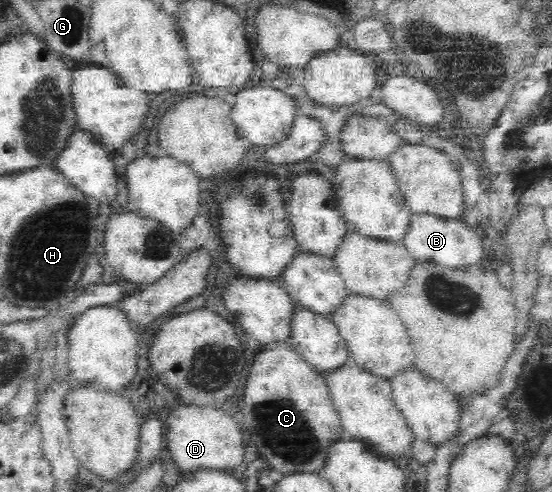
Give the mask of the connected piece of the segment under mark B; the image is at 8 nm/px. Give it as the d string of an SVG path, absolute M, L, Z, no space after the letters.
M412 214L410 226L402 240L415 262L420 264L443 264L446 268L458 269L472 265L484 265L488 254L484 252L482 240L474 227L463 219L448 220L437 215Z

